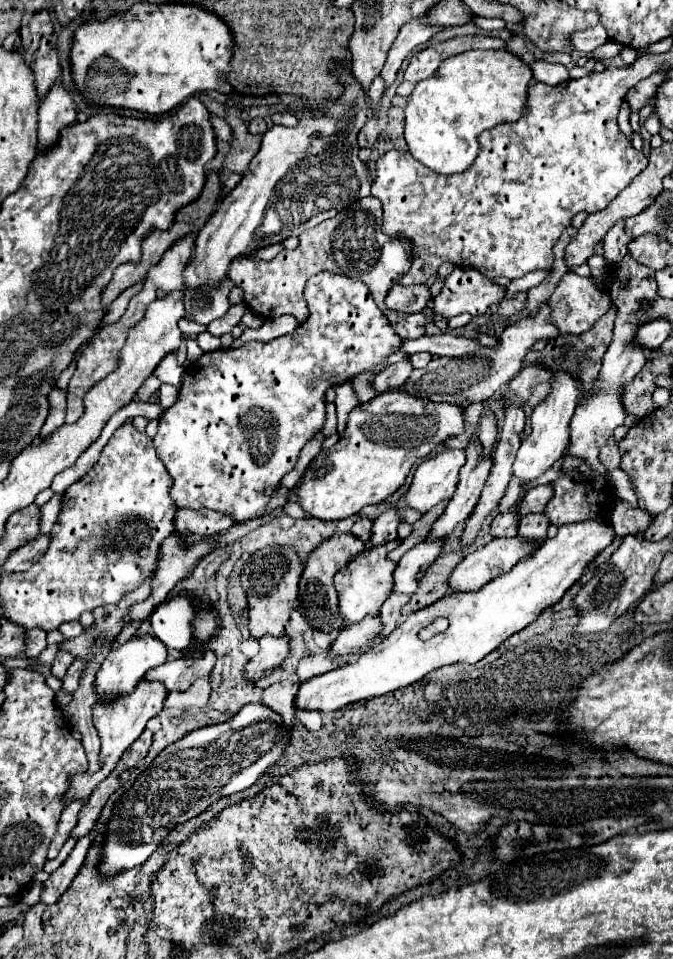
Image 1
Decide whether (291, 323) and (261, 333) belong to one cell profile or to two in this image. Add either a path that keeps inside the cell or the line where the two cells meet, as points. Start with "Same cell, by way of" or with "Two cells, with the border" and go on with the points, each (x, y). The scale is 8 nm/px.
Same cell, by way of (276, 330)

